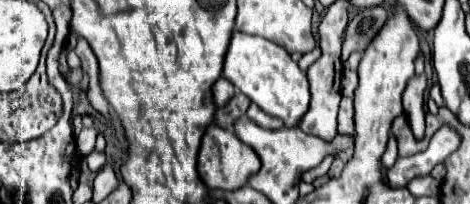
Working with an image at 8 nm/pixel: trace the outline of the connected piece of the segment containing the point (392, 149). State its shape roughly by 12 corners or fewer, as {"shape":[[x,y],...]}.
{"shape":[[391,134],[381,164],[391,168],[396,160],[397,138]]}

